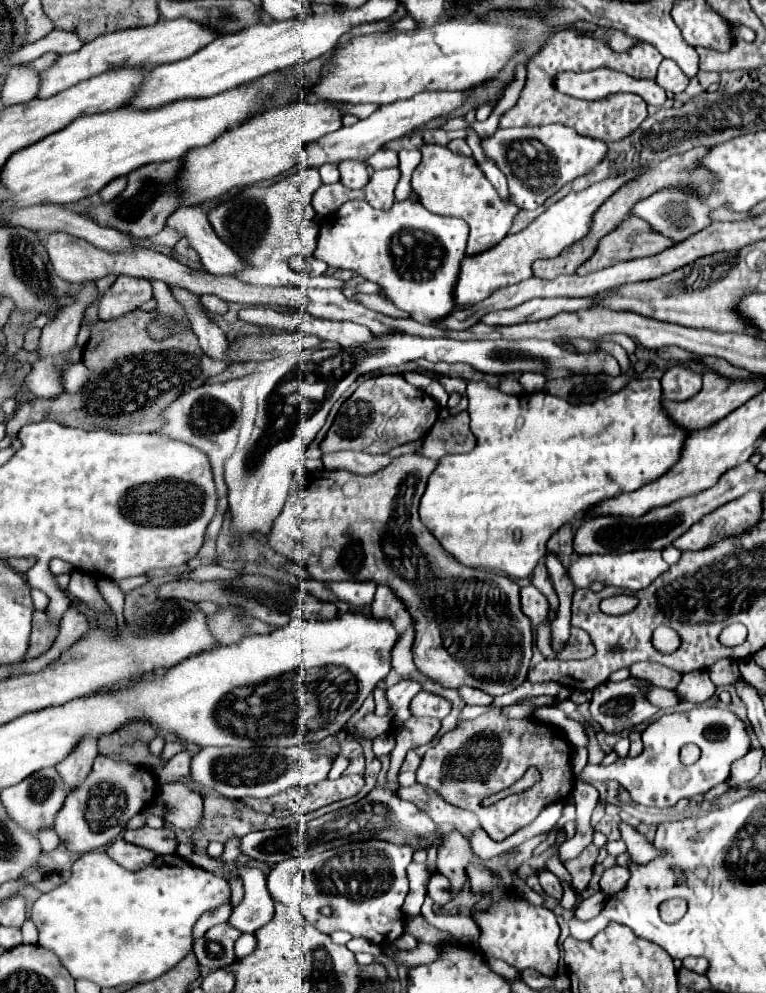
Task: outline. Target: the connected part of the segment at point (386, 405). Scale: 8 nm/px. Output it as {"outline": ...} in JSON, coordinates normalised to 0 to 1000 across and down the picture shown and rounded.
{"outline":[[[523,377],[484,379],[474,383],[469,391],[445,407],[427,439],[419,445],[419,453],[466,453],[482,457],[503,457],[513,449],[552,441],[570,421],[573,407],[557,395],[531,387]]]}

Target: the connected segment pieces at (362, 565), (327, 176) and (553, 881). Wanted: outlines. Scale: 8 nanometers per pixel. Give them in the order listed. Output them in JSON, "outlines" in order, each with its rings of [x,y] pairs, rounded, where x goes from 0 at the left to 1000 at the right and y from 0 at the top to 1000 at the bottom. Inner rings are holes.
{"outlines":[[[[550,453],[518,459],[508,469],[487,477],[463,477],[456,473],[414,473],[403,477],[398,487],[393,487],[385,497],[377,497],[369,516],[359,522],[354,538],[333,538],[333,542],[393,568],[409,584],[458,584],[508,590],[516,600],[529,606],[539,622],[542,642],[537,659],[552,679],[584,693],[615,689],[641,701],[654,701],[688,683],[696,661],[693,624],[683,620],[678,590],[664,580],[599,568],[547,526],[547,502],[555,495],[560,477],[573,467],[547,455]]],[[[424,165],[416,169],[416,175],[422,179],[424,185],[432,185],[432,183],[443,183],[443,171],[440,171],[440,165]]],[[[701,876],[701,884],[704,884],[704,890],[714,902],[727,906],[732,905],[732,901],[727,899],[727,884],[725,882],[711,884],[711,876]]]]}

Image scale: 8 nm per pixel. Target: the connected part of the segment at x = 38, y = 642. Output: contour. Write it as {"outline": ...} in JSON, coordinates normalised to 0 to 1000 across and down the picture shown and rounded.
{"outline":[[[46,616],[43,620],[43,636],[40,647],[35,655],[35,665],[51,663],[56,657],[61,657],[74,640],[74,630],[67,630],[59,616]]]}

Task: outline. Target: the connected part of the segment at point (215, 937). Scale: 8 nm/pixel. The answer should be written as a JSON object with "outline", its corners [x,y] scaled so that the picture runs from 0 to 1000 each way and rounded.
{"outline":[[[299,928],[283,931],[275,937],[268,939],[268,943],[257,945],[252,949],[252,959],[260,967],[260,973],[270,977],[283,977],[307,967],[304,951],[315,943],[309,935],[304,935]]]}

